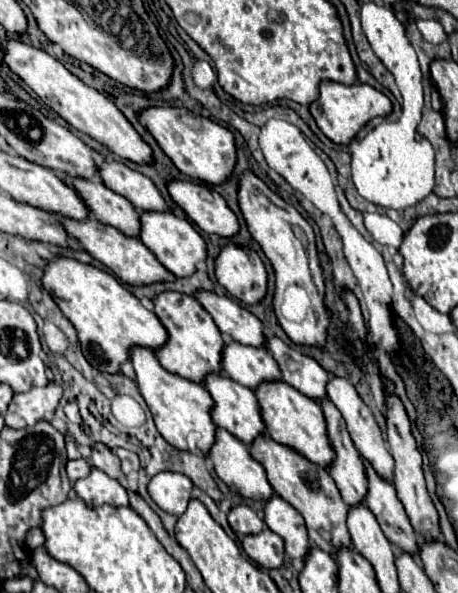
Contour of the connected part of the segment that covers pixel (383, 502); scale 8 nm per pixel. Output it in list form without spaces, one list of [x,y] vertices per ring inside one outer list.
[[[367,462],[365,468],[367,478],[371,480],[371,488],[365,500],[367,508],[375,514],[383,534],[399,552],[417,556],[419,554],[417,536],[415,530],[411,528],[411,522],[407,520],[407,514],[403,512],[403,504],[399,504],[399,498],[395,496],[395,486],[391,482],[385,482],[381,476],[375,476]]]

